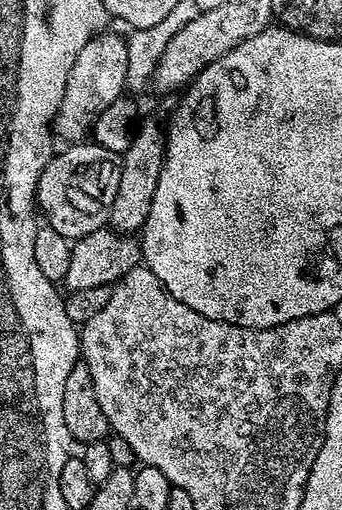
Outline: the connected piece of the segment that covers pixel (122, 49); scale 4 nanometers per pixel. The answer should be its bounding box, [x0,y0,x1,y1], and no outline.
[51,31,126,143]

